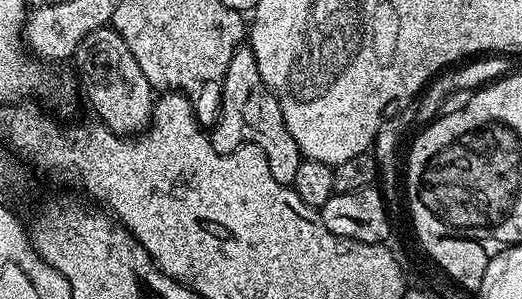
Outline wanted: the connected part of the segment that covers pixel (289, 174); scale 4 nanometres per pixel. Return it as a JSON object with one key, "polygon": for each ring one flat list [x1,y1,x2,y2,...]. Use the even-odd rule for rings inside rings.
{"polygon":[[240,46,229,61,229,70,223,79,223,105,209,135,213,150,220,153,237,150,242,144,255,144,265,154,273,178,288,186,294,185,297,166,305,159,285,126,279,99,265,86,257,70,257,58,249,46]]}

